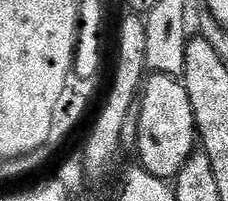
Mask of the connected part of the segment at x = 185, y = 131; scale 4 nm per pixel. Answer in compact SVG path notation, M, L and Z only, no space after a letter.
M153 73L143 83L142 93L138 98L138 114L139 110L140 119L136 122L139 165L143 166L146 172L159 178L175 179L198 146L194 112L190 108L190 98L186 96L183 81L179 77Z

